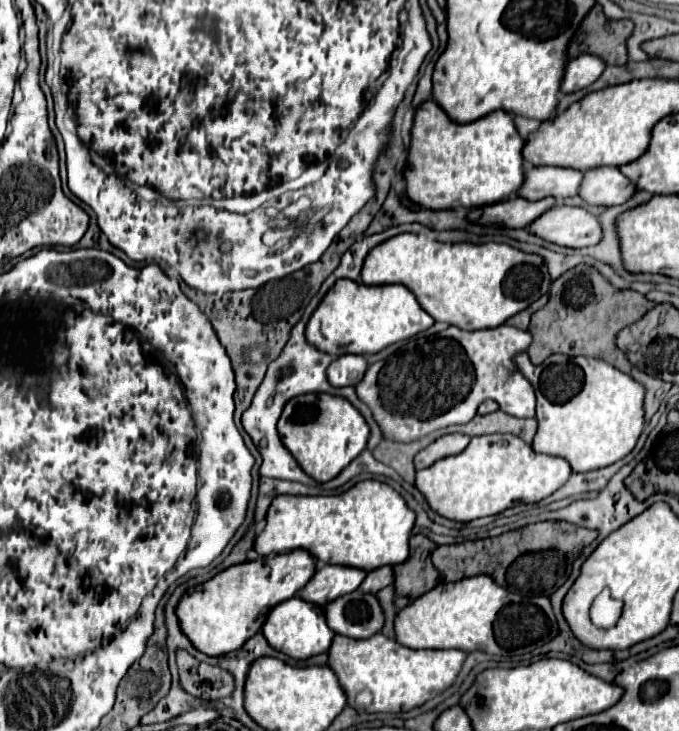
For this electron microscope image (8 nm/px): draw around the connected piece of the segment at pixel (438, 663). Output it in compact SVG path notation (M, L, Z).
M337 634L327 656L327 664L335 672L351 708L355 706L355 696L361 690L369 690L373 694L373 702L365 710L393 714L421 706L449 688L455 682L467 654L461 650L411 650L383 634L373 634L365 640Z

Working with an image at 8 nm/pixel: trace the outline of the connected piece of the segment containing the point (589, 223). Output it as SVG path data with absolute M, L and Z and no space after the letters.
M553 206L529 226L529 232L567 248L583 248L597 244L601 236L599 222L585 208Z

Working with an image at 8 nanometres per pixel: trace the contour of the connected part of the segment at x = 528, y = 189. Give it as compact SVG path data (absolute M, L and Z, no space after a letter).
M529 166L525 168L525 180L517 196L527 200L541 200L547 196L563 200L577 194L581 180L583 172L579 170L555 166Z

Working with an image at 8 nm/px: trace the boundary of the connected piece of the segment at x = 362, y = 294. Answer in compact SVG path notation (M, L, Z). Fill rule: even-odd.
M337 280L305 326L305 338L327 354L375 354L393 342L407 340L433 326L433 318L417 304L405 286L365 286L353 280Z

